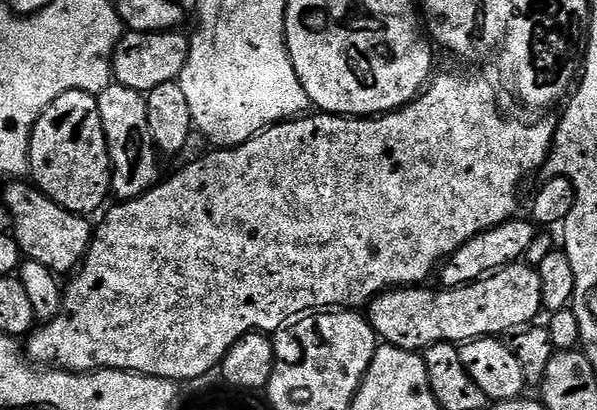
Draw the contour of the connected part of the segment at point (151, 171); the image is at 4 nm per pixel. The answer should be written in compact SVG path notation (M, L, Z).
M112 84L98 94L99 111L111 153L111 194L119 200L138 198L160 181L161 155L151 141L147 129L147 99L118 84Z

